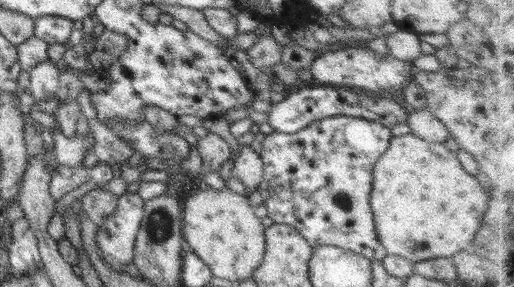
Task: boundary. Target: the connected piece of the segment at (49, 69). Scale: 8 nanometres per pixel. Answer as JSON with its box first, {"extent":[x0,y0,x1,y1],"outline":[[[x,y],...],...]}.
{"extent":[28,59,60,102],"outline":[[[46,59],[43,63],[38,63],[30,71],[30,83],[28,89],[37,102],[49,100],[56,96],[59,87],[60,71],[57,63]]]}

